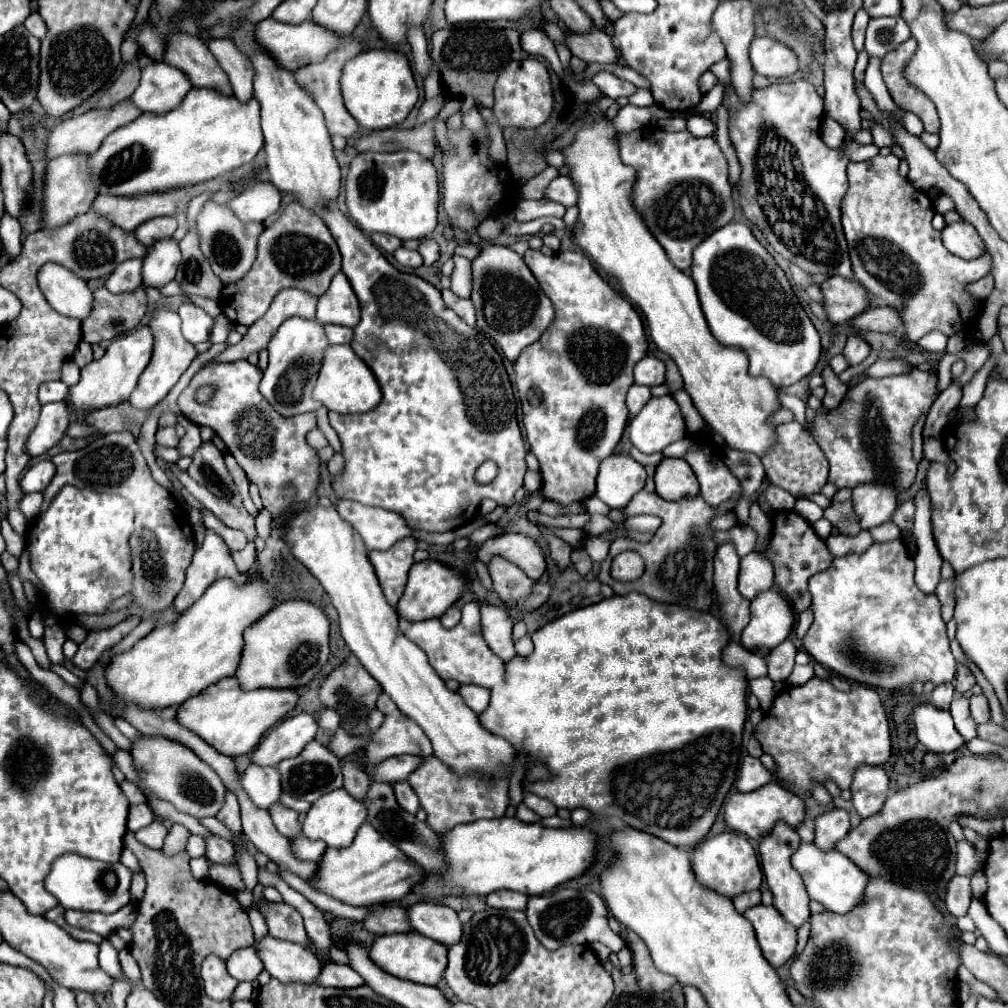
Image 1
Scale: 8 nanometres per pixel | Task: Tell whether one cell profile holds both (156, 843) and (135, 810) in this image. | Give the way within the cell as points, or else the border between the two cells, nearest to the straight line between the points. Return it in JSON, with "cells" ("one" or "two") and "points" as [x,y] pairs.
{"cells":"two","points":[[134,833],[136,833],[136,831],[139,831],[140,829],[143,829],[144,827],[147,827],[148,825],[151,825],[155,820]]}

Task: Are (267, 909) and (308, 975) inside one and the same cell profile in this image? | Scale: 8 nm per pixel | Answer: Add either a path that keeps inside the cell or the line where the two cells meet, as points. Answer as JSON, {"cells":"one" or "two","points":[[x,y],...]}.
{"cells":"two","points":[[268,934],[270,934],[272,937],[276,937],[276,939],[285,939],[286,941],[292,941],[292,943],[299,943],[300,945],[307,947]]}

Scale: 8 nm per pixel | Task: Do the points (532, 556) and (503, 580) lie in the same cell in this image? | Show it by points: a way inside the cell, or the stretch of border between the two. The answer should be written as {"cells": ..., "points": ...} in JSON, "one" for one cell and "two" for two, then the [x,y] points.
{"cells":"two","points":[[487,564],[494,555],[504,556],[508,561],[518,565],[535,582]]}

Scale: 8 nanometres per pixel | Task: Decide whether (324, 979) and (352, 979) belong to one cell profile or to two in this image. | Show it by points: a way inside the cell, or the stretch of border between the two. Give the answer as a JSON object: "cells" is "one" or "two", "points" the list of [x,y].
{"cells":"one","points":[[336,968]]}

